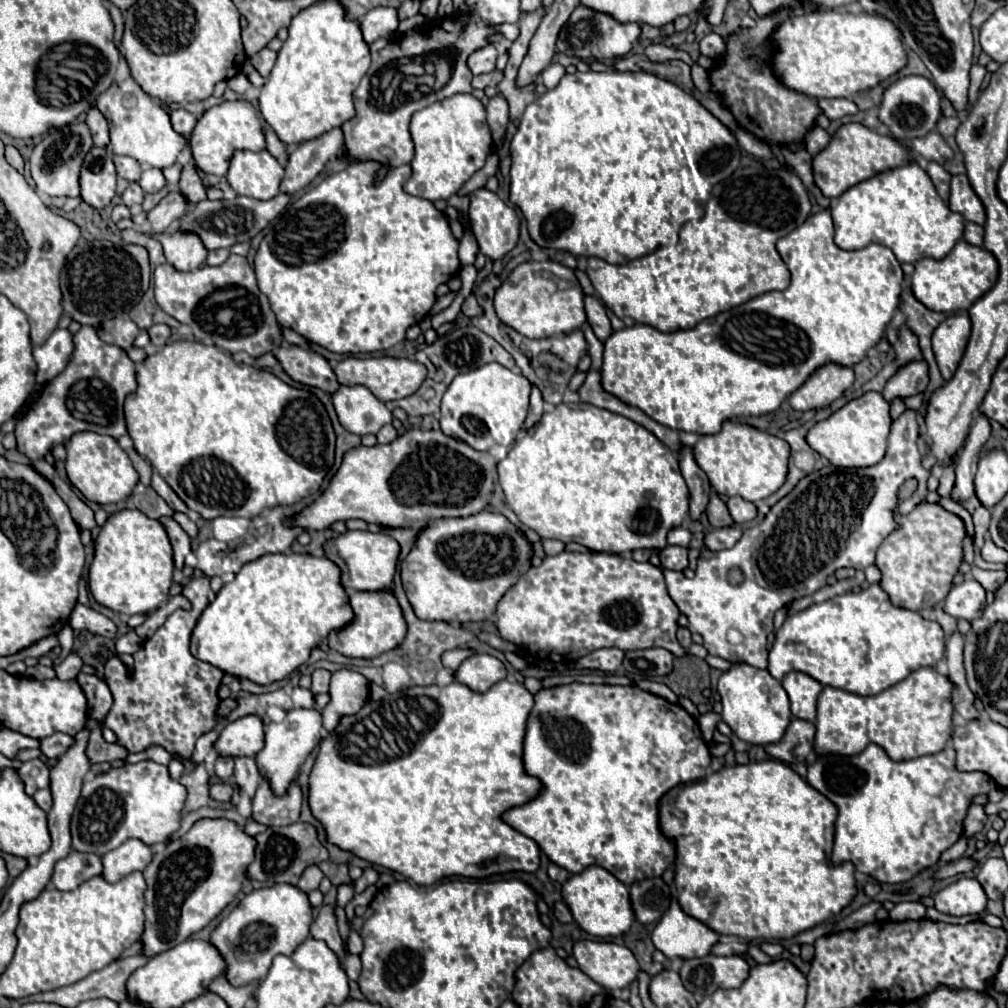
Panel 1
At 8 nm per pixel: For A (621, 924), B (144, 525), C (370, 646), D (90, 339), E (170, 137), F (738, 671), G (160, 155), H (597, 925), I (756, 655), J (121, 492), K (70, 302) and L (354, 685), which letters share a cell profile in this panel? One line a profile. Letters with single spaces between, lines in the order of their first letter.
A H
B
C
D
E G
F
I
J
K
L

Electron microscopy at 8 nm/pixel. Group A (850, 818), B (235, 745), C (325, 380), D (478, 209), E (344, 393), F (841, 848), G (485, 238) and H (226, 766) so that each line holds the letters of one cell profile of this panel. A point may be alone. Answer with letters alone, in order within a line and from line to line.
A F
B
C
D G
E
H

